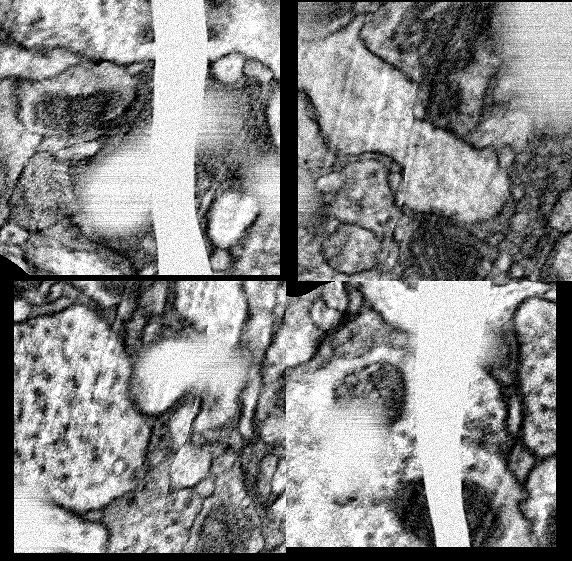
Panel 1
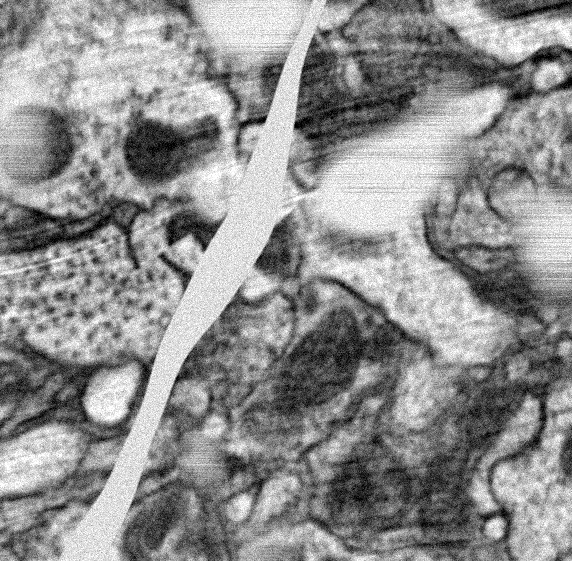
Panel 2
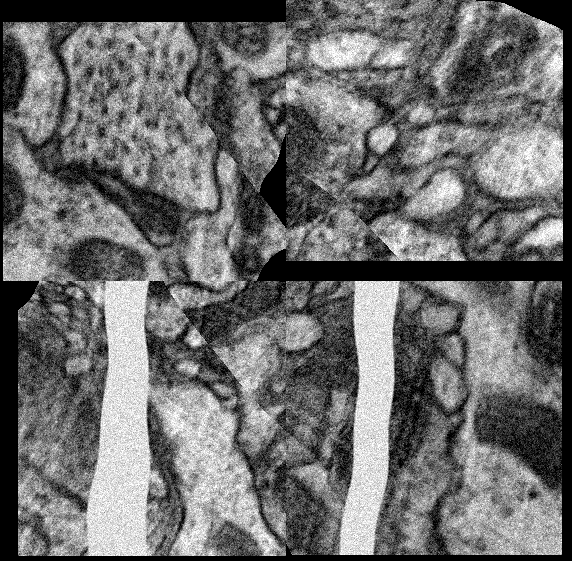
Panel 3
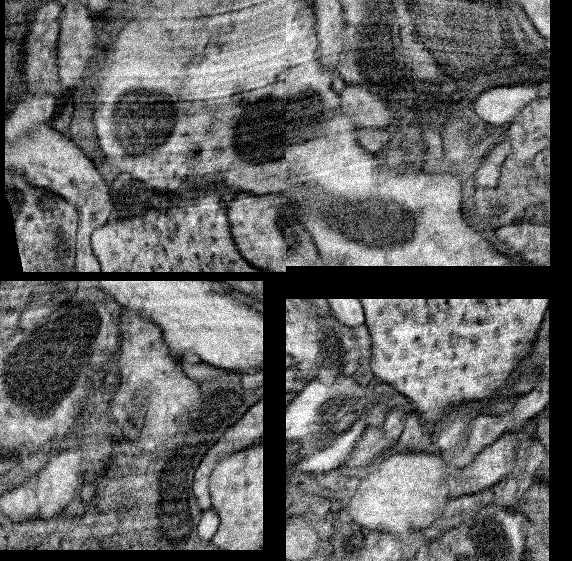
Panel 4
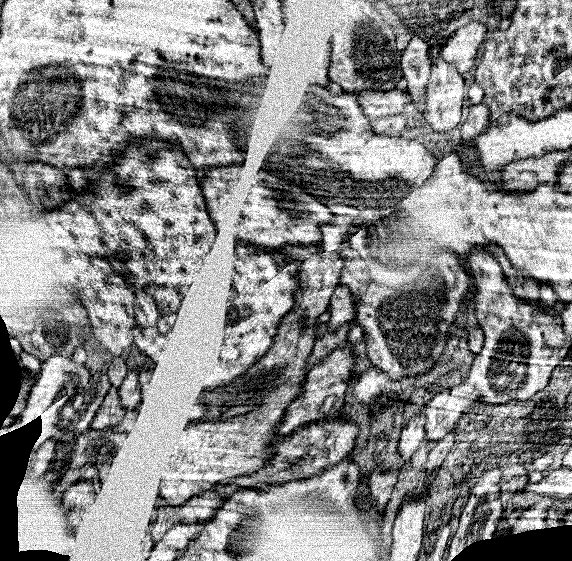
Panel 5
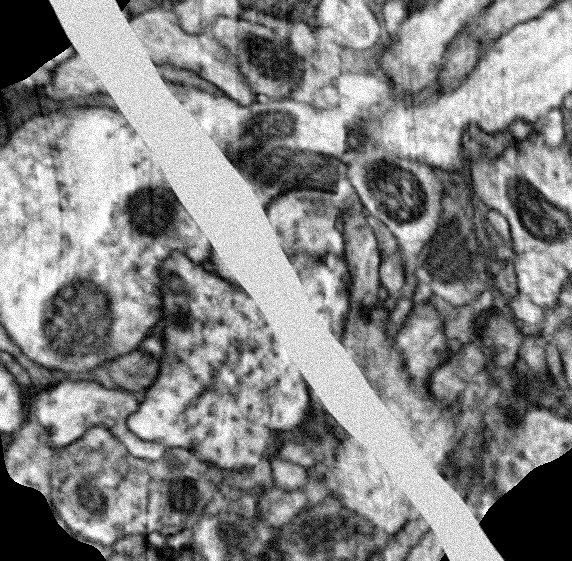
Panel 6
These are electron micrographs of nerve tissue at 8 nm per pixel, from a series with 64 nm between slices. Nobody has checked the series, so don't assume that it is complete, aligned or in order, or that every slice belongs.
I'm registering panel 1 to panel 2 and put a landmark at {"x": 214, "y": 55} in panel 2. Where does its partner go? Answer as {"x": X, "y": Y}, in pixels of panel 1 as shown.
{"x": 69, "y": 58}

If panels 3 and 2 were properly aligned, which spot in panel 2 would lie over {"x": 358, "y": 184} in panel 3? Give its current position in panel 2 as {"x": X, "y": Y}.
{"x": 219, "y": 378}

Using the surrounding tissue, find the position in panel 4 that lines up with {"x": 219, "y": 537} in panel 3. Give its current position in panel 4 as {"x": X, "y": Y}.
{"x": 411, "y": 222}

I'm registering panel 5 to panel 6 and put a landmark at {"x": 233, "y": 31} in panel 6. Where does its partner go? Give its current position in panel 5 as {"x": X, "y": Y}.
{"x": 363, "y": 17}

